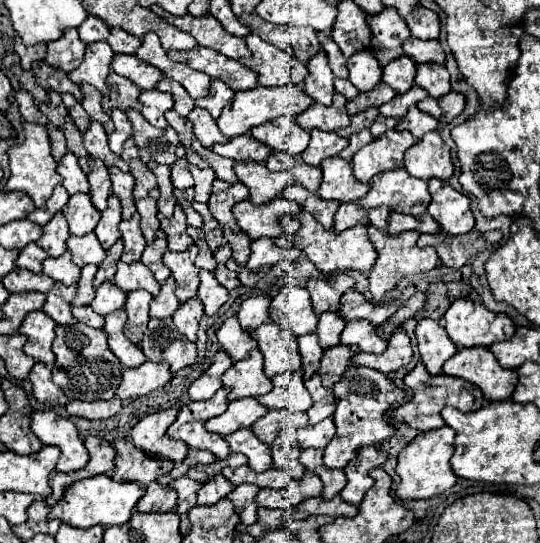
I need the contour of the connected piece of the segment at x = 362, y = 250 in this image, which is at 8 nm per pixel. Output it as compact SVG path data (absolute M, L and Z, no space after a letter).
M300 212L296 216L296 220L300 222L300 228L294 234L288 234L290 240L308 256L310 262L314 262L324 274L340 274L340 272L368 272L374 262L376 262L376 250L372 246L372 242L368 240L366 234L366 226L364 224L356 224L354 228L348 228L340 234L322 228L322 224L318 224L314 220L314 216L310 216L308 212Z

